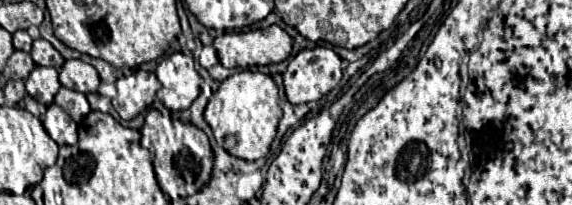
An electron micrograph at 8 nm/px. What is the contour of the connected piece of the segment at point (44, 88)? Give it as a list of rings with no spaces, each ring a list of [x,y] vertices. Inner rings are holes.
[[[35,67],[25,81],[25,87],[35,101],[43,105],[51,105],[61,87],[59,73],[53,67]]]

